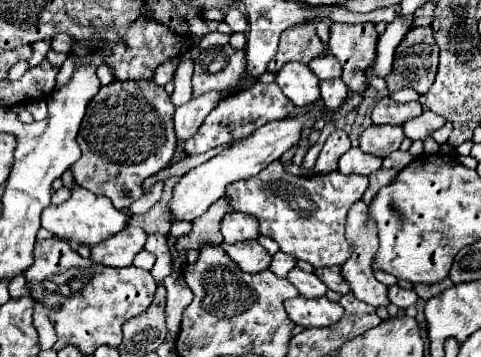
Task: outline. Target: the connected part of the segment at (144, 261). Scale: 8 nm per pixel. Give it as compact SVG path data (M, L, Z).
M140 250L140 252L136 254L136 258L134 258L134 266L140 266L140 268L144 268L144 270L150 270L150 268L154 266L154 260L156 260L156 256L154 256L152 252Z

